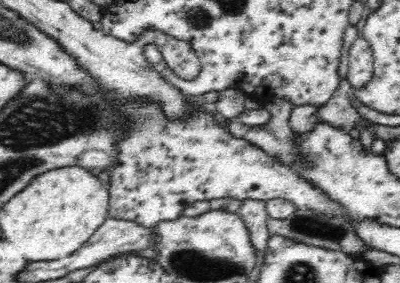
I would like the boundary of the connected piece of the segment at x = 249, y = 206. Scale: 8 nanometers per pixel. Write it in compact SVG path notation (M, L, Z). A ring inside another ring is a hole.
M252 198L245 199L238 213L245 220L252 235L251 241L257 247L257 251L266 250L272 236L269 233L269 228L267 228L267 222L270 222L267 201Z

